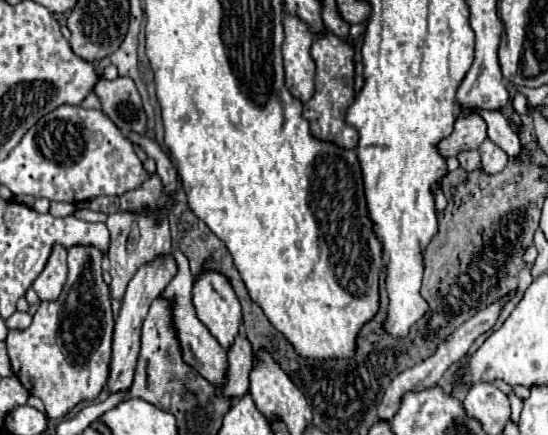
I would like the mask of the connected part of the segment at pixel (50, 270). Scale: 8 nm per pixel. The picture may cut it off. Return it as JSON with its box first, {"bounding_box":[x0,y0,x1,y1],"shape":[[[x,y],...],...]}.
{"bounding_box":[33,246,67,300],"shape":[[[55,246],[45,270],[33,282],[33,290],[41,300],[55,300],[61,294],[61,288],[67,278],[67,250]]]}

